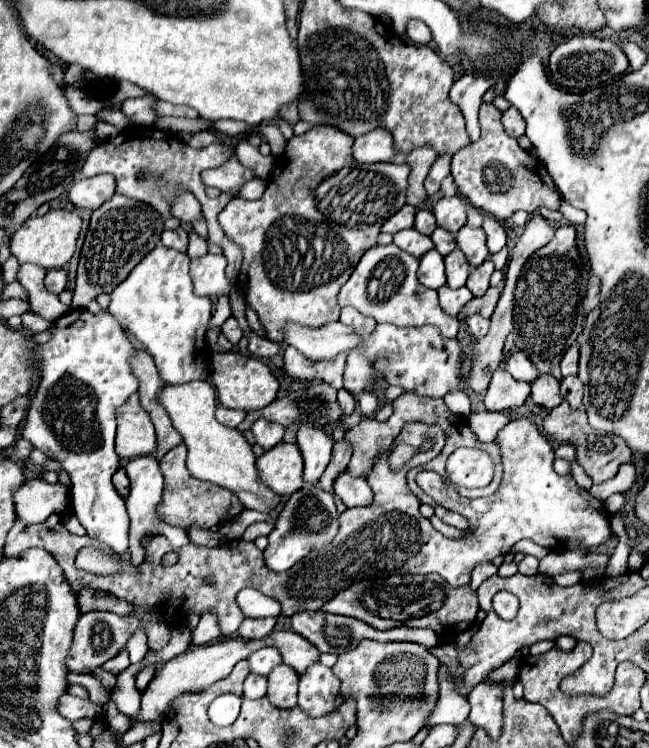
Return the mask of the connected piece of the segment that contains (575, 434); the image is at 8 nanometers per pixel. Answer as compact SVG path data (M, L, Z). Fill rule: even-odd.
M565 400L555 410L551 410L545 416L545 420L541 424L541 430L549 438L575 444L575 448L577 448L577 462L583 466L583 470L593 480L593 484L603 484L605 480L609 480L609 478L613 478L617 474L619 464L631 462L631 450L629 450L629 446L625 444L623 438L619 438L615 434L609 434L609 432L599 432L599 430L591 428L589 422L587 422L585 408L573 410L573 408L569 408L569 404Z

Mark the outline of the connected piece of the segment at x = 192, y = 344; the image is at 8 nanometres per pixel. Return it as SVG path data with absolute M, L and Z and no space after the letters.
M159 244L159 248L155 248L155 252L151 252L151 256L147 256L147 260L143 260L143 264L139 264L139 268L135 268L135 272L131 272L131 276L127 276L127 280L123 280L123 284L119 284L119 288L115 288L111 292L109 312L119 320L119 324L131 336L135 336L135 340L139 340L143 344L143 348L147 352L151 352L151 356L157 364L159 376L165 384L207 380L207 376L209 376L207 360L209 360L211 352L207 350L207 346L201 338L205 338L207 324L213 314L213 304L211 304L211 298L197 296L193 292L187 254L163 248Z

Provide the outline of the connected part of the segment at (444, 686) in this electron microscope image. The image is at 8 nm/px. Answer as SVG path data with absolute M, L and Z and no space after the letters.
M441 664L438 671L439 700L437 700L433 712L429 714L431 718L425 722L425 726L437 726L437 724L459 726L469 716L469 702L455 692L452 678L448 672L445 672L449 671L448 667Z

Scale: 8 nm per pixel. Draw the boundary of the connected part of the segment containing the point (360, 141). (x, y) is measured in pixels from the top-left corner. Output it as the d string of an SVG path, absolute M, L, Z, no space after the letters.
M377 128L355 138L353 144L353 158L361 164L373 162L393 162L397 152L393 150L393 136L385 128Z

